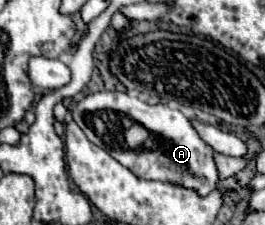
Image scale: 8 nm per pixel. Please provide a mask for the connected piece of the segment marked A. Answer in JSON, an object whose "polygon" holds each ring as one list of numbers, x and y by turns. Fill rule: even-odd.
{"polygon":[[98,91,98,93,88,93,84,99,72,105,70,109,74,123,88,135,88,139,108,151,114,159,118,159,124,167,128,167,134,175,140,179,156,179,156,181,170,181,178,183,188,189,196,189,200,195,208,195,212,189,220,185,222,191,236,189,238,183,234,177,220,181,218,179,218,169,214,165,214,149,200,139,192,123,178,111,172,109,164,103,158,105,148,105,142,99,128,95,128,93,112,93,112,91],[124,121,130,123,126,129,134,123,140,123,152,133,152,147,140,147,140,149,130,149,124,141],[164,139,164,141,162,141],[158,145,158,147,156,147]]}

